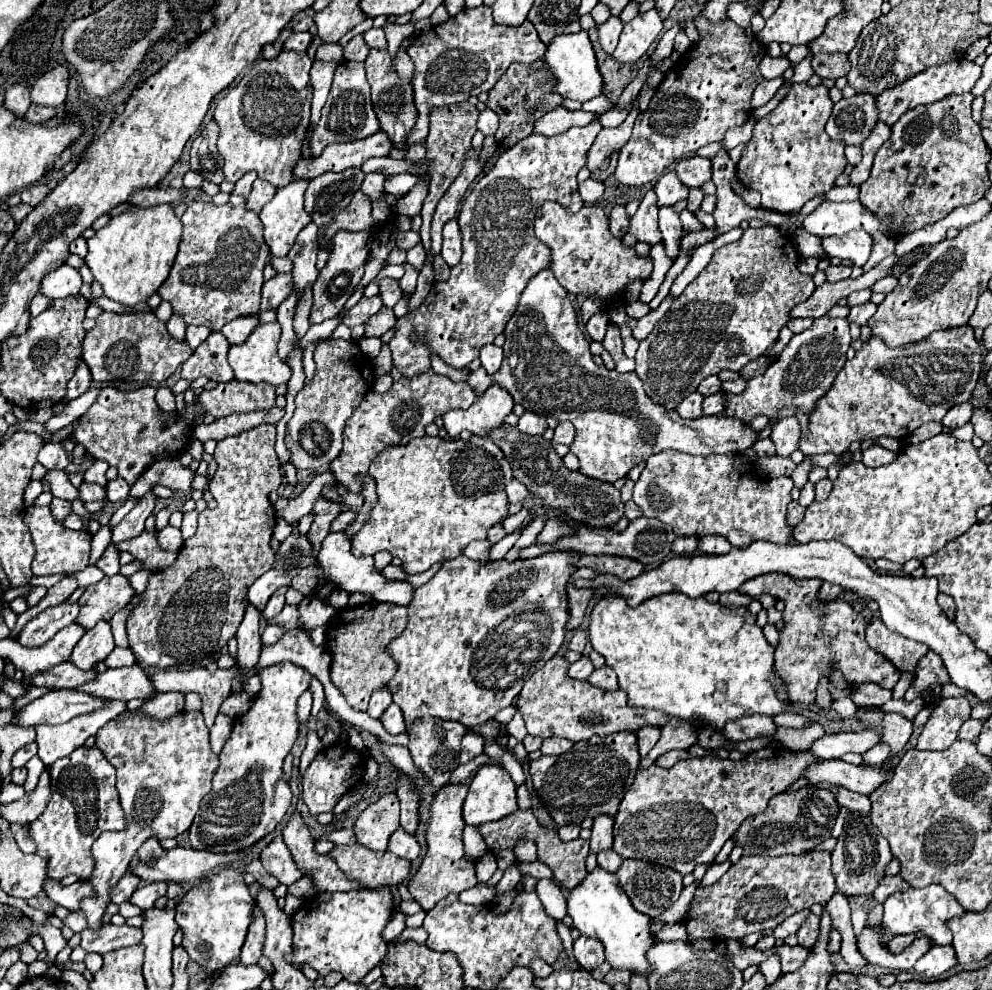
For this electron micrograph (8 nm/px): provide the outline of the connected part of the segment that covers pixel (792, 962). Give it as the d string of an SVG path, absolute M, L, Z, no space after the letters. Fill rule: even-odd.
M781 945L781 947L773 947L765 955L771 955L771 953L779 953L781 955L781 971L791 973L791 971L797 971L813 951L807 947L801 947L801 945L797 945L797 947Z

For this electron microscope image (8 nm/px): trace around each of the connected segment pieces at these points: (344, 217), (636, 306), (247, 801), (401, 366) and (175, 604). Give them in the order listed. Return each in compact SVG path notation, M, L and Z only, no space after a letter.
M355 195L351 205L341 211L341 215L337 215L333 219L333 223L329 223L327 227L327 237L331 239L339 229L349 229L349 231L359 231L365 227L375 227L375 221L371 219L371 199L367 195Z
M639 300L631 302L626 306L626 313L628 314L629 317L632 318L641 318L645 316L649 312L649 306L646 303L643 303Z
M285 661L265 667L259 677L263 687L253 699L253 707L235 719L231 737L219 755L221 765L213 777L213 789L201 801L189 829L193 849L229 853L251 847L281 823L291 805L291 789L283 779L281 767L297 739L295 705L309 687L309 671Z
M593 121L585 127L573 127L567 133L553 137L529 135L521 139L521 143L503 151L495 165L477 179L475 189L471 189L463 199L457 217L463 235L461 261L455 267L451 267L451 275L447 281L433 283L423 303L415 311L409 311L407 315L399 317L393 325L395 335L389 341L389 347L393 353L393 363L405 379L411 379L413 375L421 375L427 369L431 369L431 355L439 355L447 365L455 369L465 369L473 359L479 357L479 349L483 345L493 343L493 339L499 333L503 333L505 323L509 317L513 317L521 291L527 287L529 279L537 275L537 271L549 269L551 263L549 247L543 245L533 233L535 211L545 201L561 203L561 207L565 207L571 213L577 213L583 207L583 199L577 191L577 173L585 165L585 155L601 129L603 125L599 121Z
M259 425L241 435L219 441L215 449L215 461L219 467L209 481L209 491L219 503L217 509L199 513L197 533L183 543L173 567L157 571L149 577L139 607L135 607L127 619L129 647L141 667L191 667L201 665L205 659L217 657L227 641L235 637L235 631L245 615L245 607L249 605L249 585L273 565L275 553L269 547L269 539L273 535L277 517L275 507L269 501L269 493L275 491L283 479L281 465L275 455L275 425Z

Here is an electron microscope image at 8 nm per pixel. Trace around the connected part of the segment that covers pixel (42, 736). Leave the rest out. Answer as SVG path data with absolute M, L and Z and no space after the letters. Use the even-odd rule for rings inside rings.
M117 701L103 709L97 709L89 715L79 715L63 725L41 725L35 727L37 731L37 745L39 745L39 757L49 767L57 759L69 757L77 747L81 747L87 737L97 735L97 731L115 719L121 711L125 711L125 703Z

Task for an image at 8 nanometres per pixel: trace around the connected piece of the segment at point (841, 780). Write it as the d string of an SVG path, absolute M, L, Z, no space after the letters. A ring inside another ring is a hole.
M819 759L805 769L803 777L811 785L827 781L831 785L839 785L839 787L845 787L849 791L869 795L885 781L885 771L873 769L867 765L865 767L863 765L851 765L851 763L845 763L841 759L831 759L831 761Z

